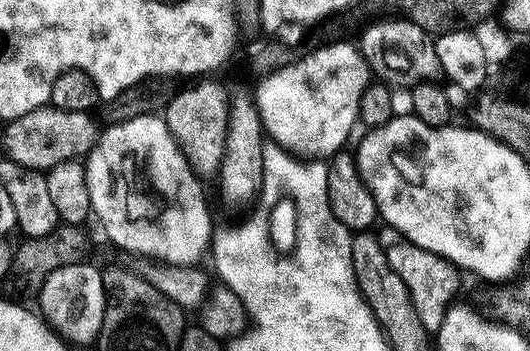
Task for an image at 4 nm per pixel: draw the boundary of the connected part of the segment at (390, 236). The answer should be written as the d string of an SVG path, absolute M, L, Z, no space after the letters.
M383 228L383 231L378 231L377 237L389 260L389 268L393 268L393 272L397 272L401 280L405 280L405 288L424 329L428 332L439 331L447 314L447 307L452 305L454 298L451 297L459 290L460 271L441 255L429 252L404 238L399 230Z

